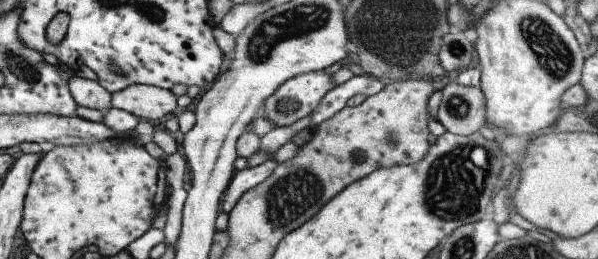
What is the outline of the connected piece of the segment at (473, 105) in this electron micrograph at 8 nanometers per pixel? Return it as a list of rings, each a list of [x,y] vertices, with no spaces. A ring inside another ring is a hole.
[[[455,81],[441,90],[435,117],[446,132],[467,136],[483,131],[486,123],[484,95],[479,86],[464,87]]]

